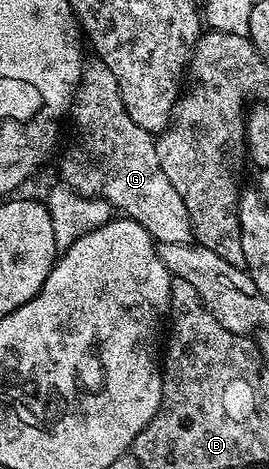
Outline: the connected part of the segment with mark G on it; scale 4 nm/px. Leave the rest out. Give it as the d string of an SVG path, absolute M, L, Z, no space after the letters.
M98 58L92 61L92 64L90 61L82 69L81 83L73 96L69 116L70 119L75 119L75 132L79 137L67 149L66 147L62 149L63 157L62 152L58 157L59 172L63 175L60 176L62 183L83 196L99 196L103 200L108 200L116 213L145 226L148 237L154 238L159 244L192 243L193 229L189 210L181 194L177 194L173 182L165 178L165 170L161 170L157 162L156 137L141 126L137 126L137 122L133 122L133 118L129 116L123 96L119 93L117 78L113 78L113 70L109 70L109 66L105 66Z

